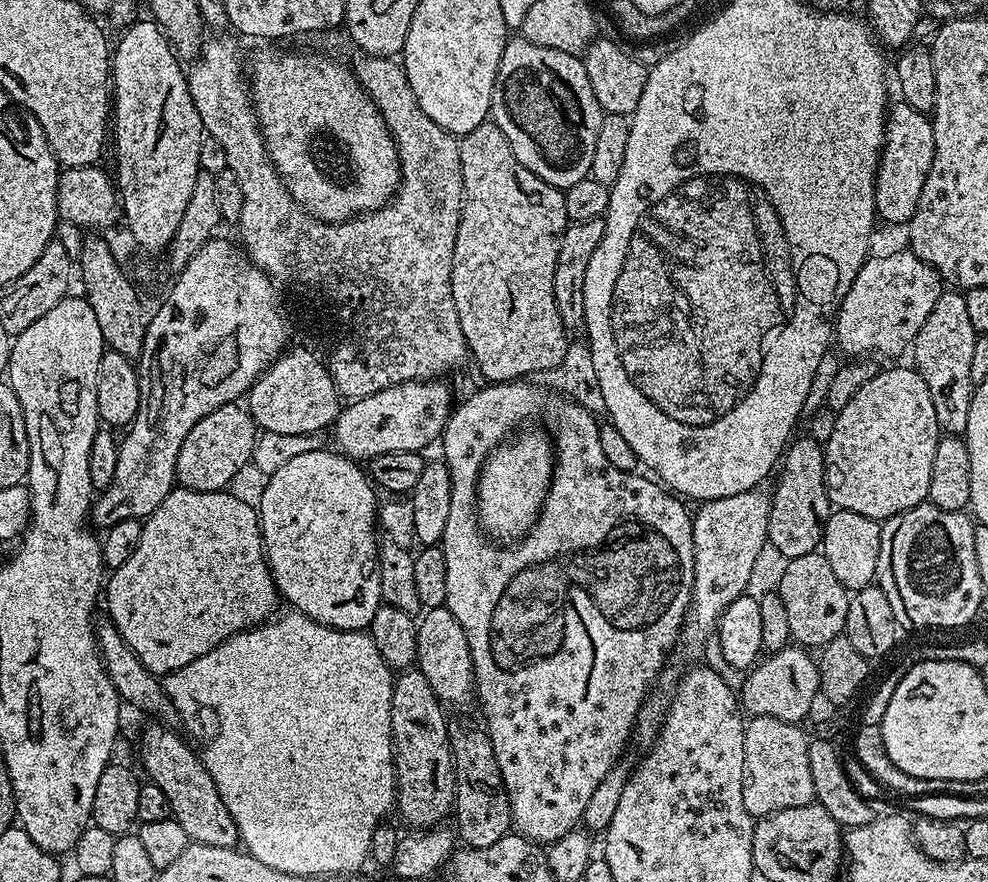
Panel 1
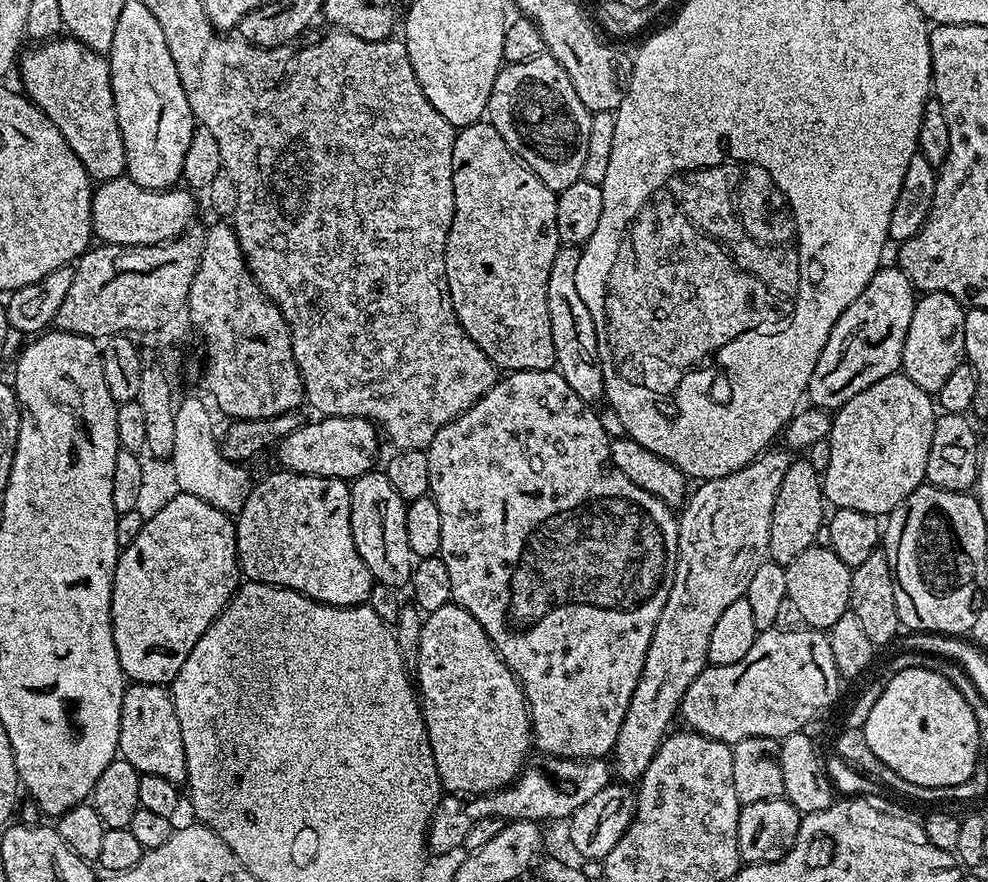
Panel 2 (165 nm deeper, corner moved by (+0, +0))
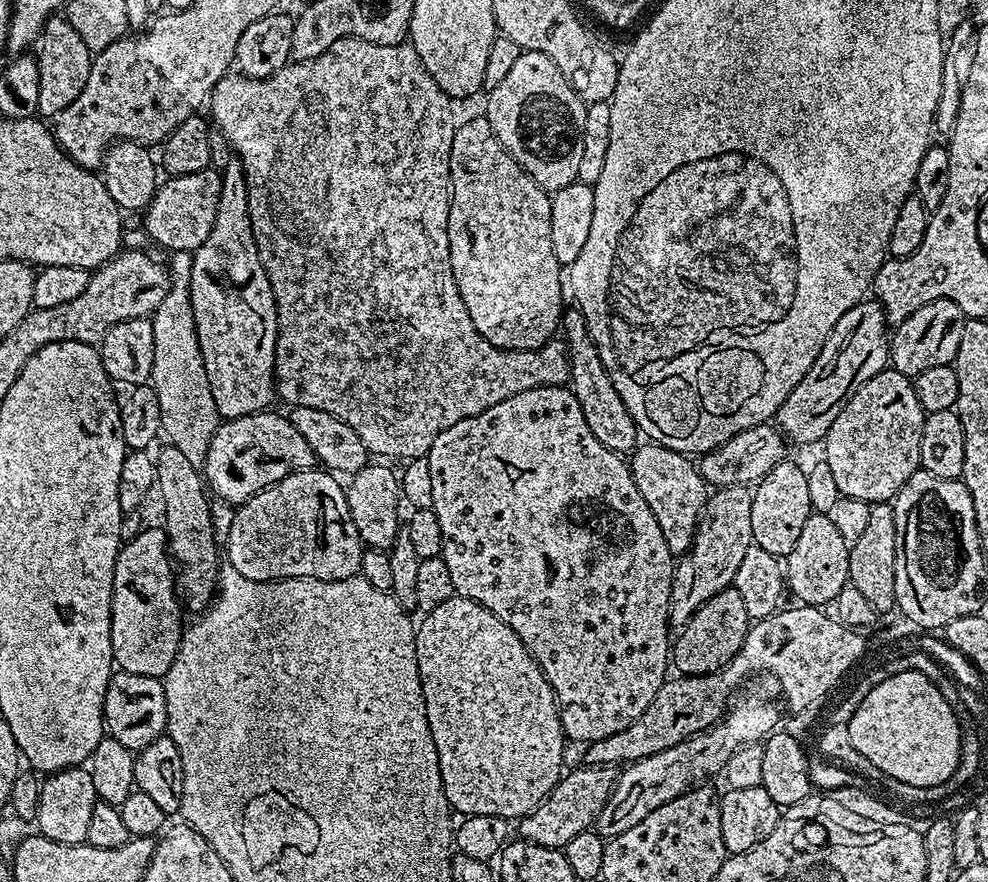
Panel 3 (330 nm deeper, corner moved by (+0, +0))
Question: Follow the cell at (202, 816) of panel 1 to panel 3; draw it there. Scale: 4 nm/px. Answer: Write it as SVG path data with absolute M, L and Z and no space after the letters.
M113 671L104 695L104 727L107 735L122 742L122 746L129 748L133 754L150 746L150 742L154 742L159 736L165 735L168 719L163 679L158 676Z

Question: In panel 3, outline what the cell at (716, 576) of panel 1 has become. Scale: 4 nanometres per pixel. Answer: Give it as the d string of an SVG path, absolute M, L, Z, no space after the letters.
M747 487L717 488L704 503L704 514L696 528L692 546L679 557L672 577L672 601L668 618L673 629L679 630L714 594L733 587L738 568L746 558L746 552L754 547L750 510L752 492Z

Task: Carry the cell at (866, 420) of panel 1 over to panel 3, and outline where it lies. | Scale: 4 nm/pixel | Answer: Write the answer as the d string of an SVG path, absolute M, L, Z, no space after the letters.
M889 366L884 371L874 374L850 402L842 409L842 414L834 418L830 430L824 435L828 463L837 483L841 496L858 498L873 505L895 501L896 495L906 486L906 482L920 468L922 450L922 426L926 413L918 402L916 385L909 377Z

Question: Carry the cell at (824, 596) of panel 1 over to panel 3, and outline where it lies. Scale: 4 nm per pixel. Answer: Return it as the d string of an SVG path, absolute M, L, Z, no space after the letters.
M813 511L806 518L806 526L802 526L802 535L798 538L798 546L790 550L786 557L786 588L797 596L804 606L828 606L836 601L842 590L848 585L850 570L849 544L838 526L834 526L831 515Z

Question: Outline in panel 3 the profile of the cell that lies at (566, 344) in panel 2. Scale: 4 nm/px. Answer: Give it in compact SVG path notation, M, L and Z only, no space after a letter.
M578 310L571 311L563 313L562 336L568 345L568 361L570 362L570 374L568 378L574 398L578 398L578 402L582 406L582 414L586 414L586 426L590 426L594 438L598 438L598 442L602 442L602 446L606 446L611 452L621 454L631 453L638 443L638 437L636 437L636 432L638 436L637 417L632 416L630 410L626 410L626 406L618 394L618 390L614 390L614 382L610 382L610 374L598 354L596 344L588 334L588 323L584 321L584 315Z

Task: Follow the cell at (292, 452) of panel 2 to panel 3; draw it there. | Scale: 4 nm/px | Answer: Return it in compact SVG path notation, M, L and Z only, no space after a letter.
M265 410L249 416L224 420L210 438L209 450L202 465L207 488L217 501L239 506L263 488L277 484L295 472L307 472L317 463L306 438L294 430L287 415Z

